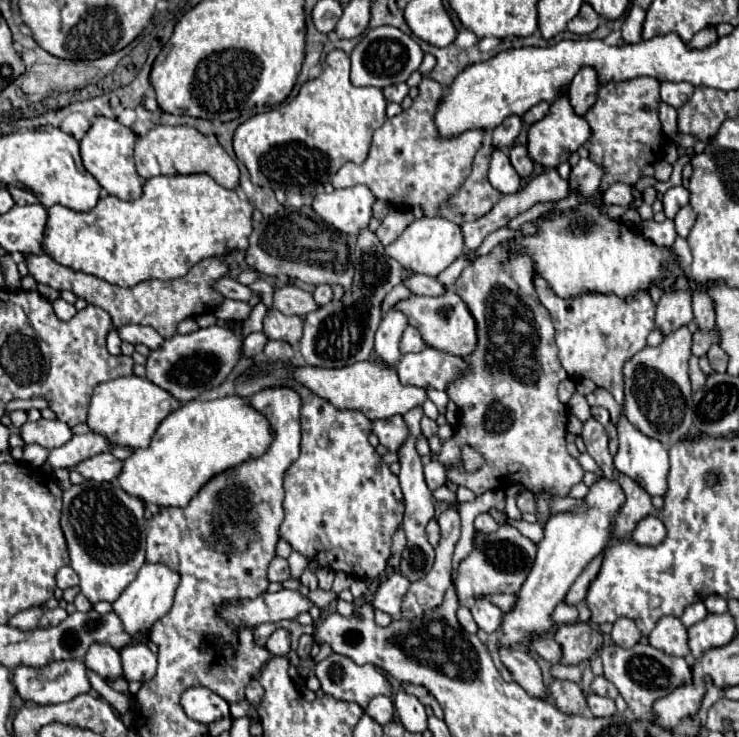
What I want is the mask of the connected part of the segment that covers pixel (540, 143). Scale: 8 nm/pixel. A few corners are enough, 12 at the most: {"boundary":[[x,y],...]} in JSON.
{"boundary":[[569,93],[529,129],[529,155],[543,167],[567,161],[591,135]]}

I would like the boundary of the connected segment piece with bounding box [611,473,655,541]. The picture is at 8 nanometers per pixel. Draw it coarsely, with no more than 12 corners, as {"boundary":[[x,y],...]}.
{"boundary":[[617,473],[625,503],[613,519],[611,539],[631,539],[635,525],[655,511],[631,477]]}

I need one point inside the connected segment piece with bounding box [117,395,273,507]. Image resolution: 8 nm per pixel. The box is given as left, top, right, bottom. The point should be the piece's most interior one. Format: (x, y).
(202, 438)

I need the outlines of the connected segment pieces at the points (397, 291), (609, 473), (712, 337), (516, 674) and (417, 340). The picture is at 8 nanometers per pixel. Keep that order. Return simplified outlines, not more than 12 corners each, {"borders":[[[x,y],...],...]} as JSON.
{"borders":[[[403,283],[394,287],[382,304],[382,317],[397,301],[409,297]],[[585,421],[581,433],[587,453],[597,461],[603,479],[613,479],[613,455],[605,427]],[[695,331],[691,353],[703,357],[717,331]],[[501,647],[503,665],[531,697],[553,703],[541,669],[523,649]],[[411,325],[405,327],[401,353],[423,351],[425,345],[421,333]]]}

